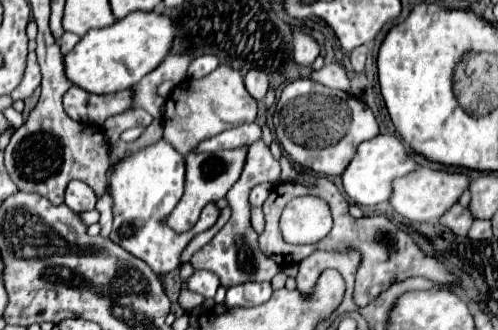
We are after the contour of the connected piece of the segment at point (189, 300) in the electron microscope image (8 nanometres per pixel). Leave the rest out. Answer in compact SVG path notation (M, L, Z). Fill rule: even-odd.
M182 287L182 291L180 291L180 299L178 299L178 303L180 303L182 309L196 309L198 305L204 305L204 301L206 301L206 299L204 299L202 295L190 293L188 289Z

